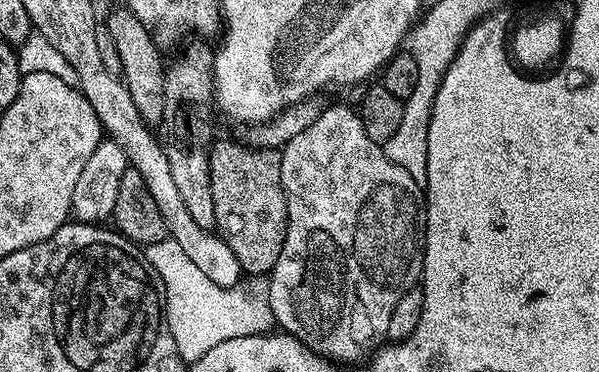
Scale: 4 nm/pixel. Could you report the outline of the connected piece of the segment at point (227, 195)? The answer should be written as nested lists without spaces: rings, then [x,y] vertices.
[[[215,139],[210,150],[212,206],[216,206],[217,231],[242,264],[243,273],[269,274],[280,258],[286,237],[286,199],[280,170],[282,153],[249,143]]]

